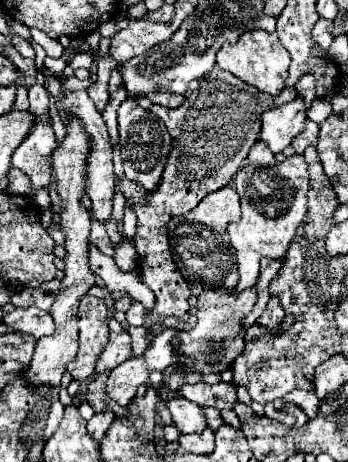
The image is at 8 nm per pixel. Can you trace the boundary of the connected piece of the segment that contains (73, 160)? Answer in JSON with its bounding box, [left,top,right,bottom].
[24,114,94,388]

